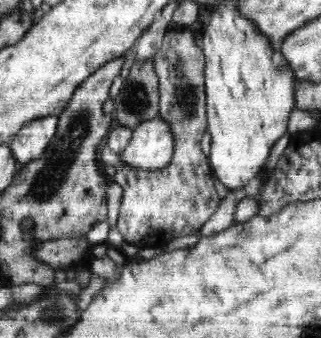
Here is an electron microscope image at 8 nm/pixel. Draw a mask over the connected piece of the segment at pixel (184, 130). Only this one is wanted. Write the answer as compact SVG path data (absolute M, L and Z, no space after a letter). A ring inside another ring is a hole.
M170 25L163 39L163 46L152 61L159 80L159 118L163 119L173 132L173 159L161 171L137 171L119 167L111 180L123 188L116 227L125 241L134 244L138 249L160 248L174 237L197 234L203 223L209 221L211 215L217 211L221 200L215 190L210 161L201 150L201 138L208 130L204 82L206 59L201 47L195 41L193 31L190 28Z

